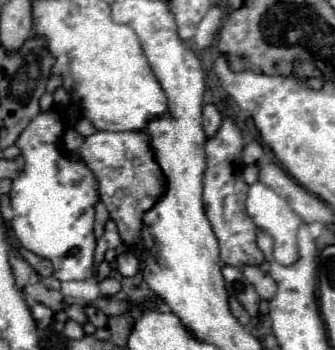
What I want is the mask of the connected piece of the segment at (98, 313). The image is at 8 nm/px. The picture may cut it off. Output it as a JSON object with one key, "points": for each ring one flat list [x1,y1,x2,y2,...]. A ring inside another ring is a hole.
{"points":[[86,306,84,308,84,312,86,312,86,316,88,316,88,320,96,326,96,328,100,328,100,326,106,326,106,320,108,320,108,316,102,312,102,310,98,310,98,308,94,308,94,306]]}

